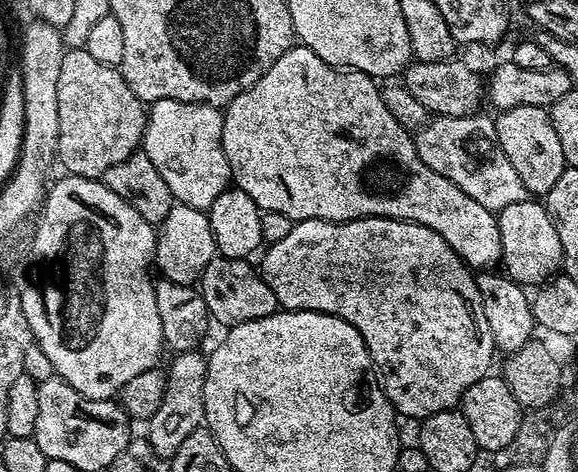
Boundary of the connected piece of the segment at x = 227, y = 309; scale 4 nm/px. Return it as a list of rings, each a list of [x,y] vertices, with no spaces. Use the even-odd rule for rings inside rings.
[[[214,256],[199,279],[199,289],[214,323],[222,322],[225,328],[238,326],[247,320],[263,320],[263,316],[277,313],[277,297],[265,282],[260,269],[243,258]]]

